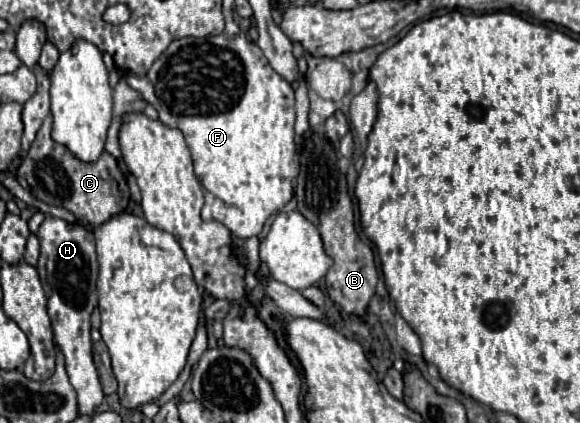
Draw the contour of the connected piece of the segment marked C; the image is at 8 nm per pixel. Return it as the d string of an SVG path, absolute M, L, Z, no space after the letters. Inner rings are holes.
M48 116L38 130L38 138L32 142L28 156L22 160L18 168L18 182L38 196L38 200L60 206L72 212L80 222L86 224L102 224L102 220L108 220L110 216L124 212L128 208L130 190L126 184L124 174L118 168L118 162L112 154L102 152L96 162L82 162L78 160L66 146L58 144L50 136L52 132L52 116ZM118 196L120 196L120 208L118 208Z

